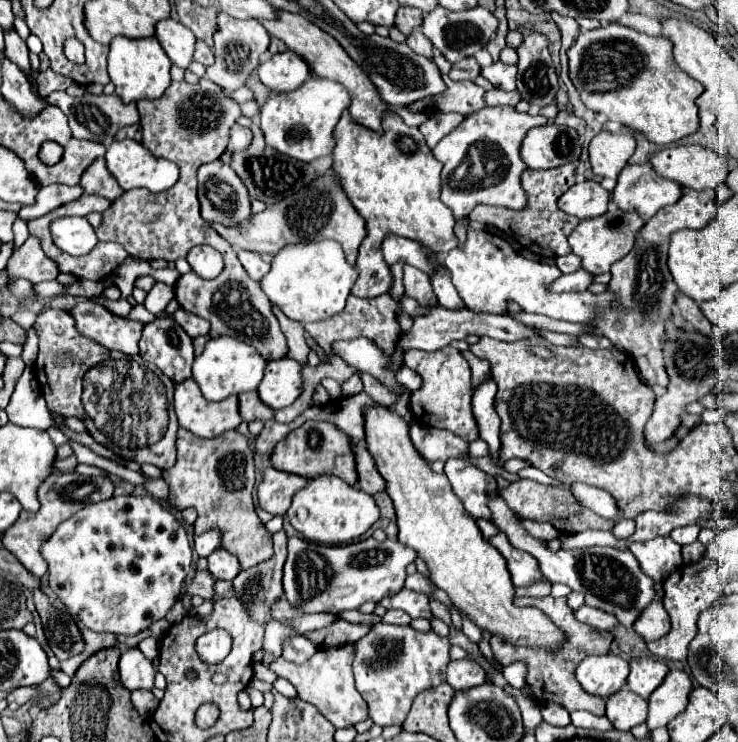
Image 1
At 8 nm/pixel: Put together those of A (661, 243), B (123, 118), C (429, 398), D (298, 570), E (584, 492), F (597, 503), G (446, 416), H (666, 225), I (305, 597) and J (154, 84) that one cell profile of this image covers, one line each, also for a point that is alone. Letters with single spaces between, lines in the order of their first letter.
A H
B
C G
D I
E F
J

